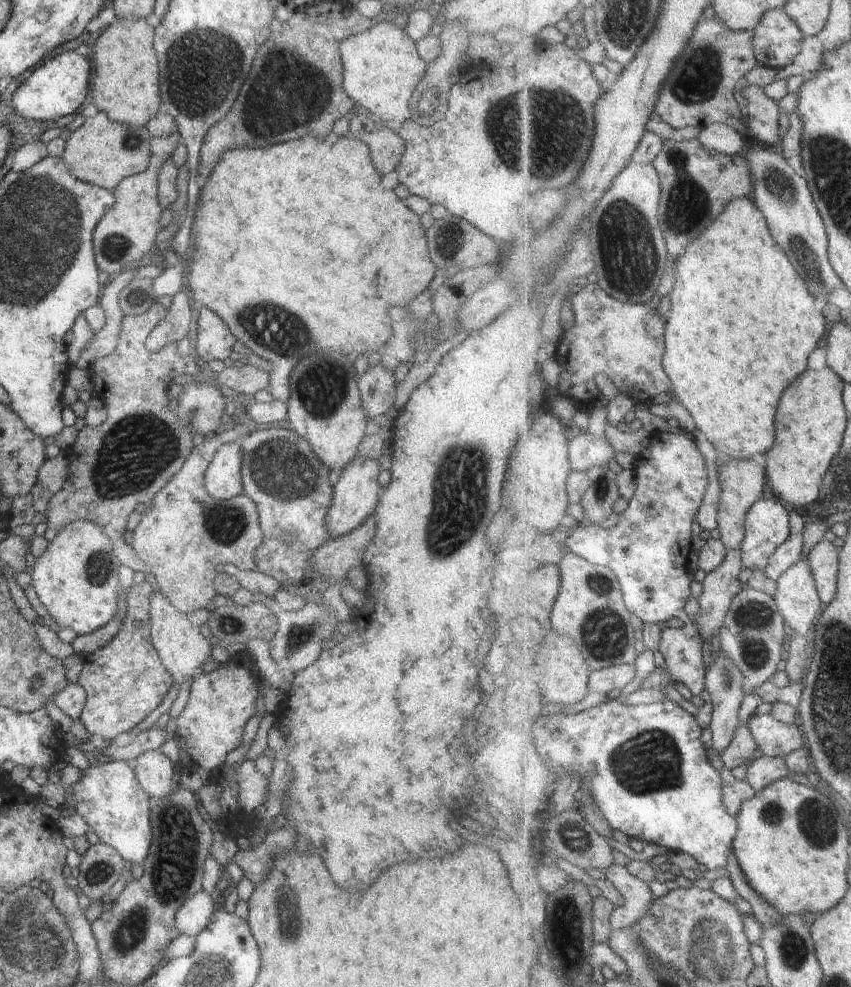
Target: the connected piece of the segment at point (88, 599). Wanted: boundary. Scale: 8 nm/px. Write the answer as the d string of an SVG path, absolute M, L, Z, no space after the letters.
M90 521L70 522L48 542L32 572L31 585L60 628L70 628L77 636L106 626L117 612L118 573L121 562L109 538Z

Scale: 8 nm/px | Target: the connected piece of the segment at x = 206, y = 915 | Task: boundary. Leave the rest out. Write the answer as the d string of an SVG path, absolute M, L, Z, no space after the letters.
M202 890L182 904L174 916L174 926L180 935L196 938L210 922L214 910L211 896Z

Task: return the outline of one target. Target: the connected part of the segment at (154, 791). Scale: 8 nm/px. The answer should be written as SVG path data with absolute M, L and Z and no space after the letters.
M160 749L144 752L133 761L136 778L142 790L150 798L168 798L168 794L175 786L175 763Z

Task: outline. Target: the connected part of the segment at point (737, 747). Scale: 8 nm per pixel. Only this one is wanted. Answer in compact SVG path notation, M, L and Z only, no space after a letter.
M742 724L734 736L734 740L730 742L730 746L720 755L722 756L725 767L734 770L739 766L750 764L755 760L756 752L760 749L760 745L754 736L754 732L748 724Z

